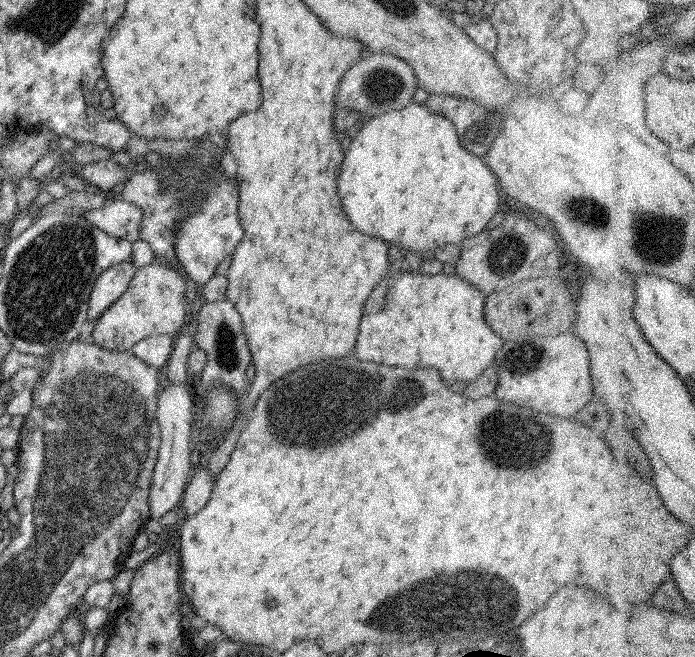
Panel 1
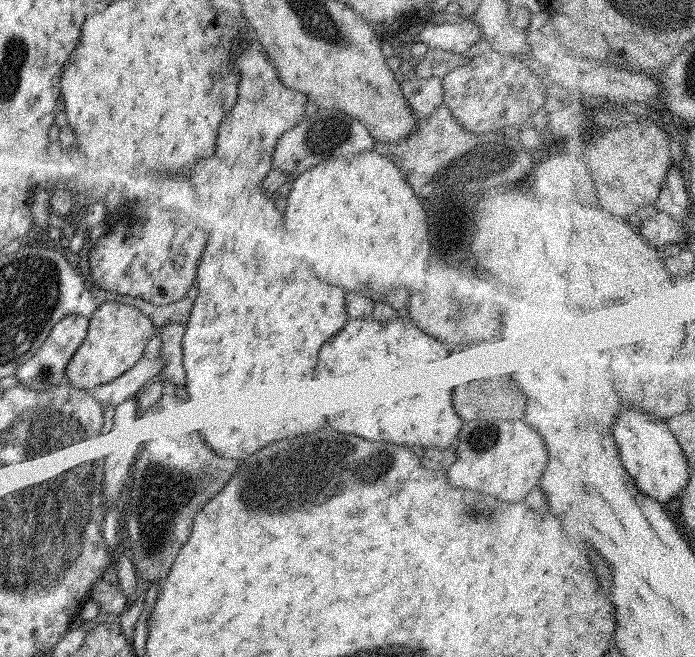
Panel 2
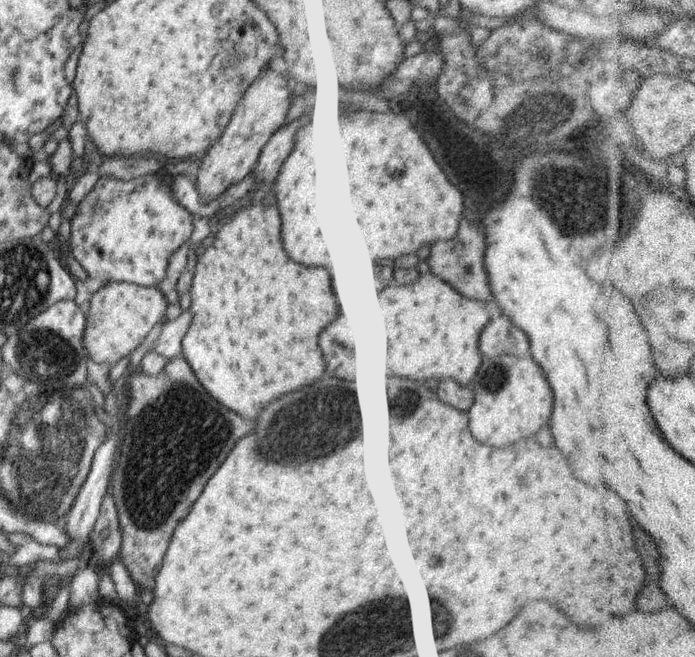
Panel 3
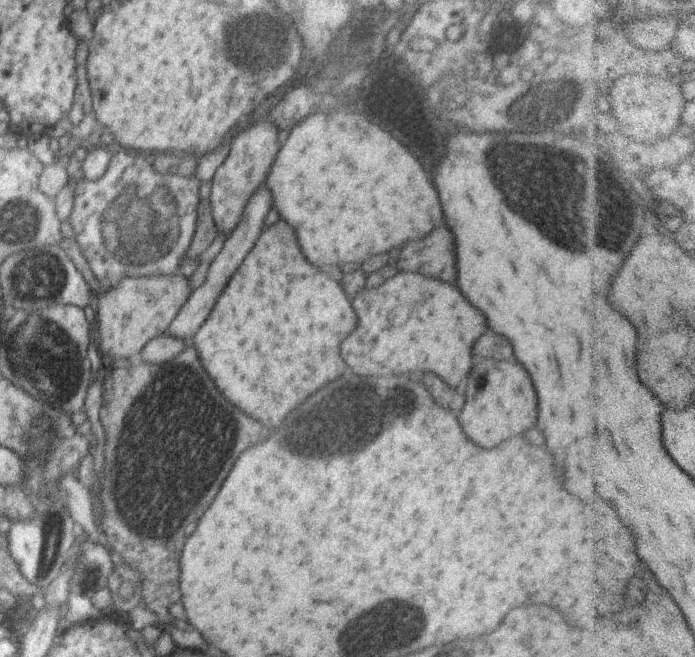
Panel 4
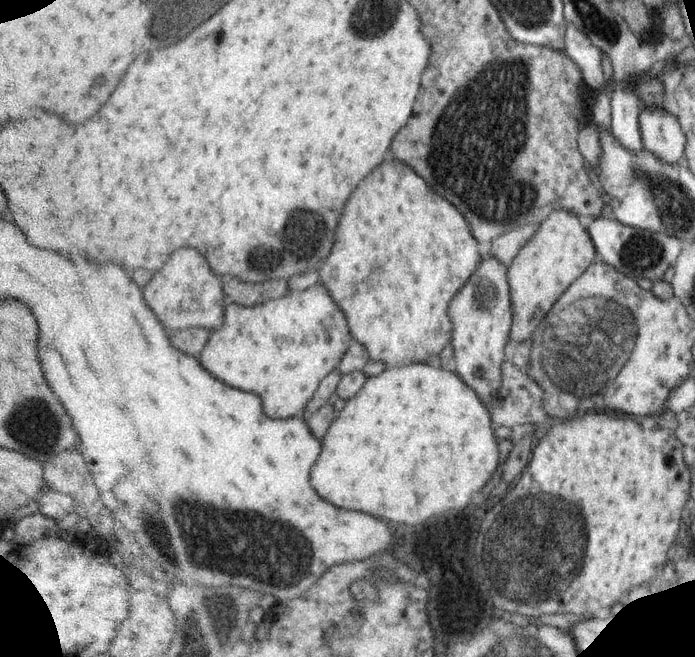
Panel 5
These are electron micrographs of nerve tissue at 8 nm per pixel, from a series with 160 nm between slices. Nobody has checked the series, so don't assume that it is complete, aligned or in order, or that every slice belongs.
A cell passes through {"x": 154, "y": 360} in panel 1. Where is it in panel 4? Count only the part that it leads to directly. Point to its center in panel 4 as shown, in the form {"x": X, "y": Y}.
{"x": 202, "y": 301}

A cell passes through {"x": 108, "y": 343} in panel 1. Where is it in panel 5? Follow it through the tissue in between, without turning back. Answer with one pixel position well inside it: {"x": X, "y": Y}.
{"x": 561, "y": 249}

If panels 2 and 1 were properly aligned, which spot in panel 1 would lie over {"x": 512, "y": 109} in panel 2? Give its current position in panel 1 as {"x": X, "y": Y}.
{"x": 549, "y": 49}

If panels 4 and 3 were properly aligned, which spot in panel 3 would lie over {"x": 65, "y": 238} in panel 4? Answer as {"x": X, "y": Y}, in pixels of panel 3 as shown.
{"x": 48, "y": 242}

